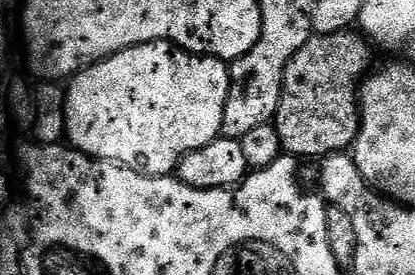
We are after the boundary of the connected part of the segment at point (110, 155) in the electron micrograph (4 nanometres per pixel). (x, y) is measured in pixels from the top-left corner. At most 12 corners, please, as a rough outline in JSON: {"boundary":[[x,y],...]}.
{"boundary":[[168,40],[68,84],[68,143],[173,176],[222,135],[231,68]]}

